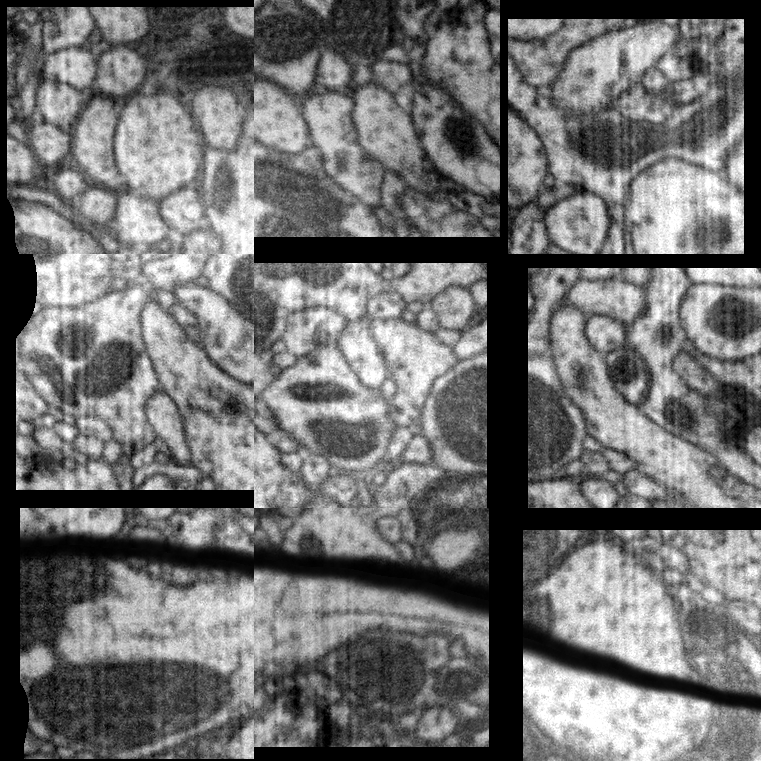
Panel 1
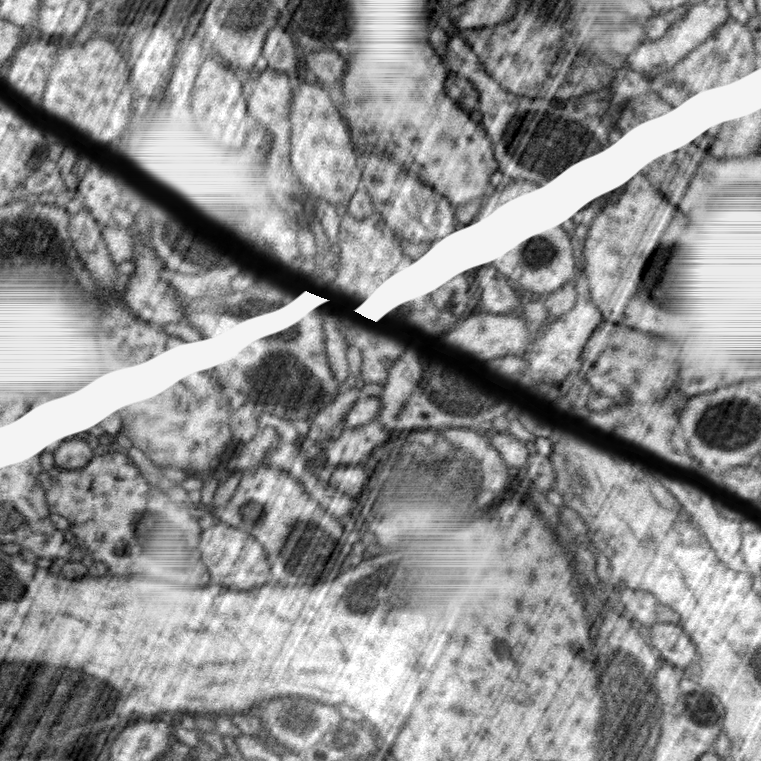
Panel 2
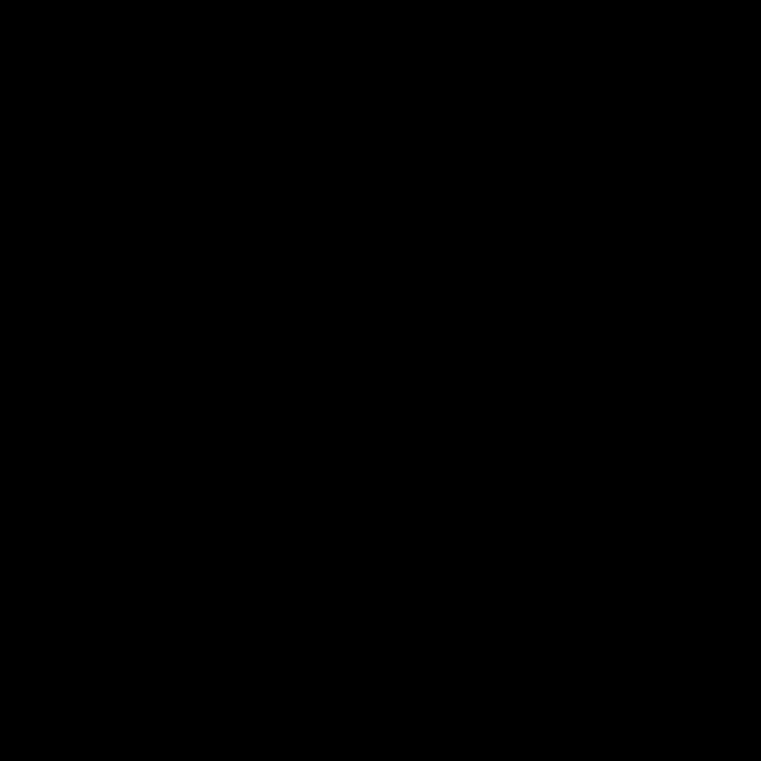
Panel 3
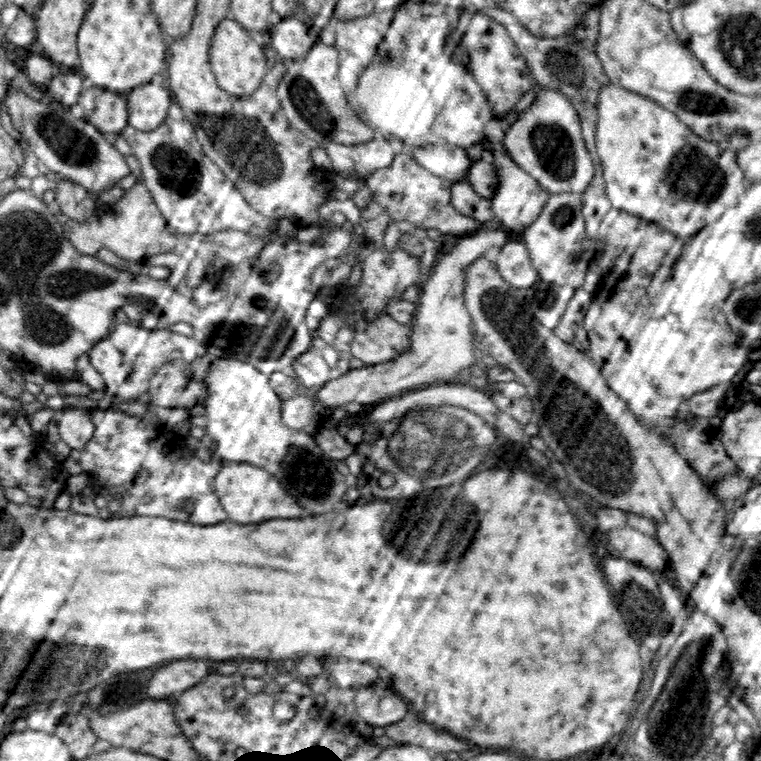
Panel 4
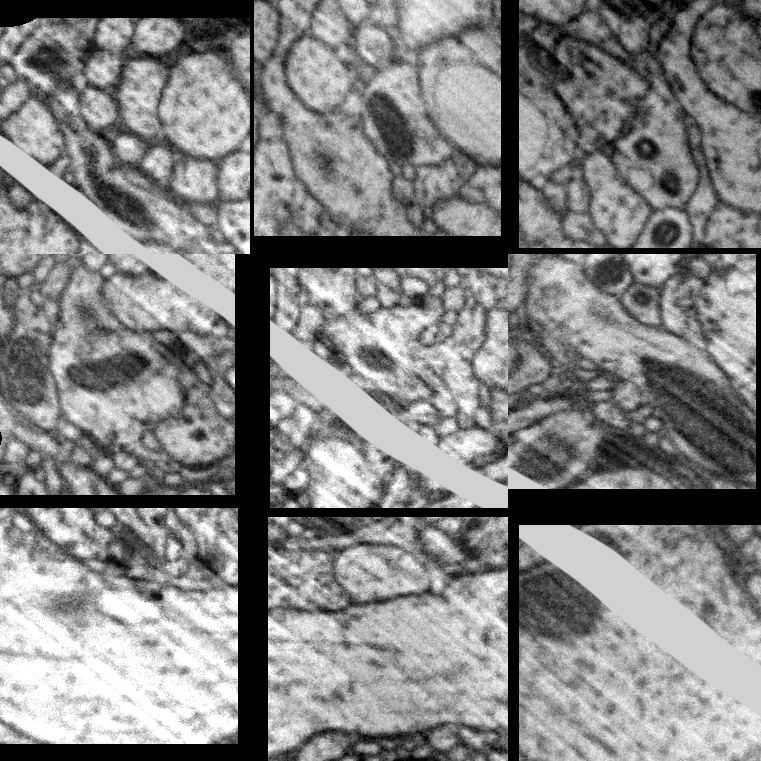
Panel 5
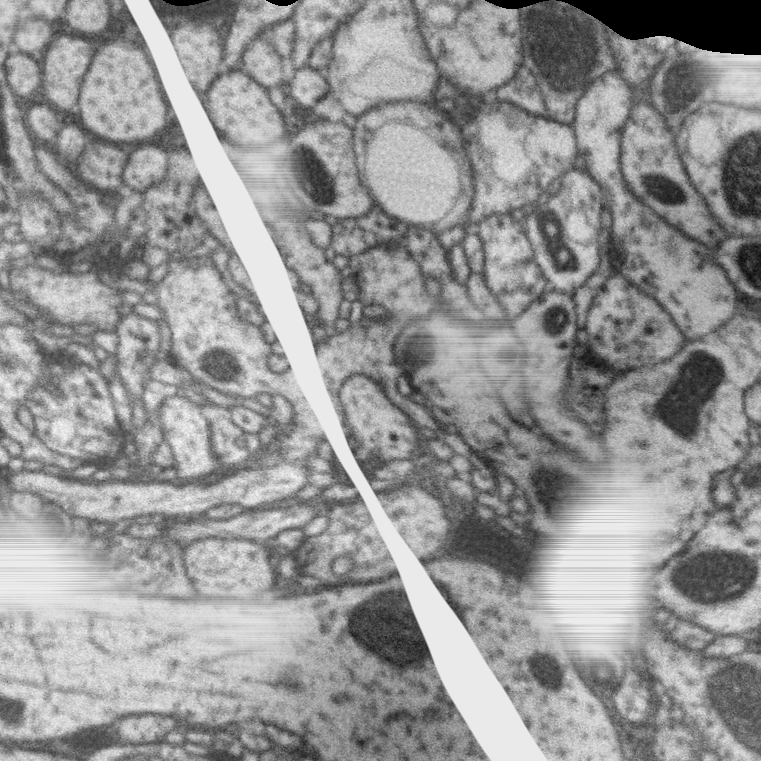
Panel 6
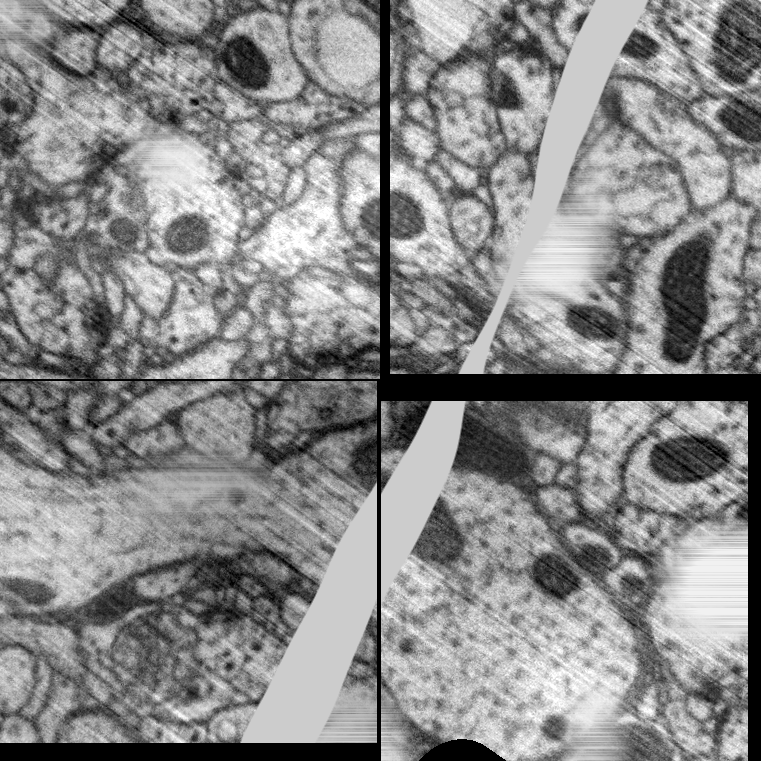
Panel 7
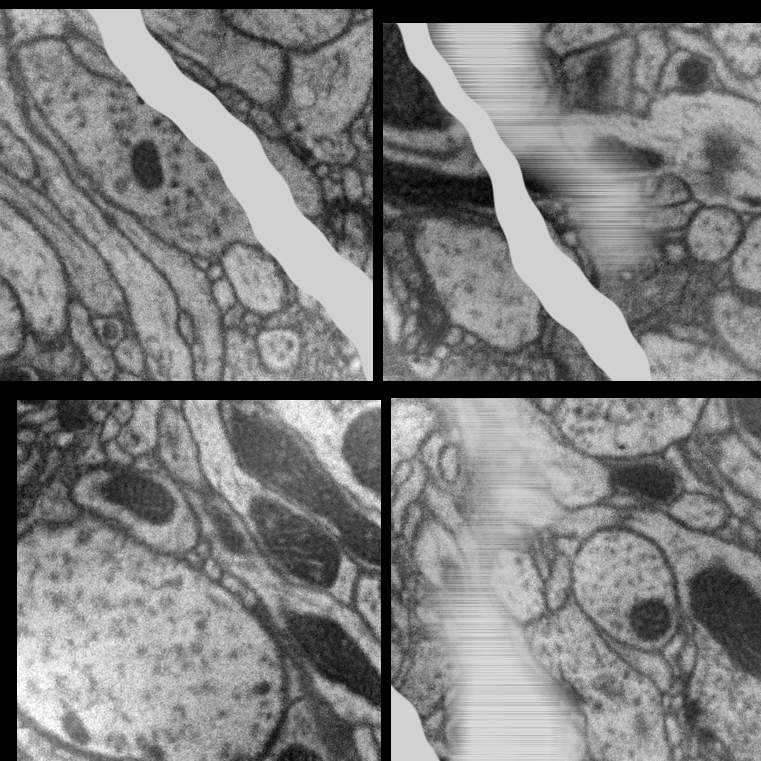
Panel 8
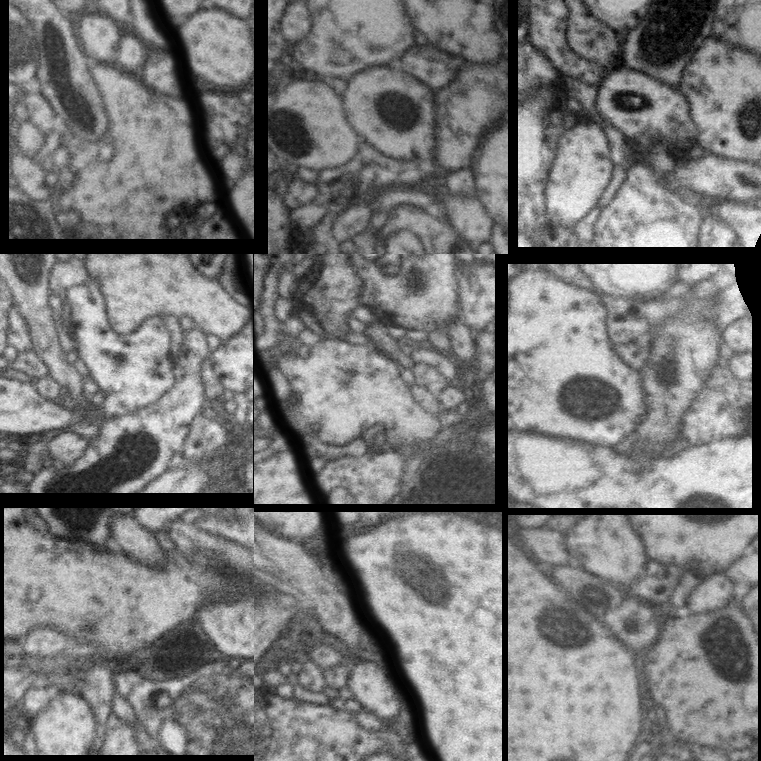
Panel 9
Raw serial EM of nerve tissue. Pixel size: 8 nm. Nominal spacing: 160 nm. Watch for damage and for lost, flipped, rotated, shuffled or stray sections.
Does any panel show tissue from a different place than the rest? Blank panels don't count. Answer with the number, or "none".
8

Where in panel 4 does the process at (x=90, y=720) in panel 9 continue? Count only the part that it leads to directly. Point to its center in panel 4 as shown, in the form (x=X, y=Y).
(x=27, y=760)

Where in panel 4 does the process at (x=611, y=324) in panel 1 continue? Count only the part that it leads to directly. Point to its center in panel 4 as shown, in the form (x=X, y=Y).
(x=514, y=264)

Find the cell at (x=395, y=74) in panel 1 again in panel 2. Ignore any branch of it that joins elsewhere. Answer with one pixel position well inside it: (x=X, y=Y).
(x=328, y=67)

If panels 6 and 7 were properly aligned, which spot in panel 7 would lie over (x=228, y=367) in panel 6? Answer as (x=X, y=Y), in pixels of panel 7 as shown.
(x=202, y=236)

